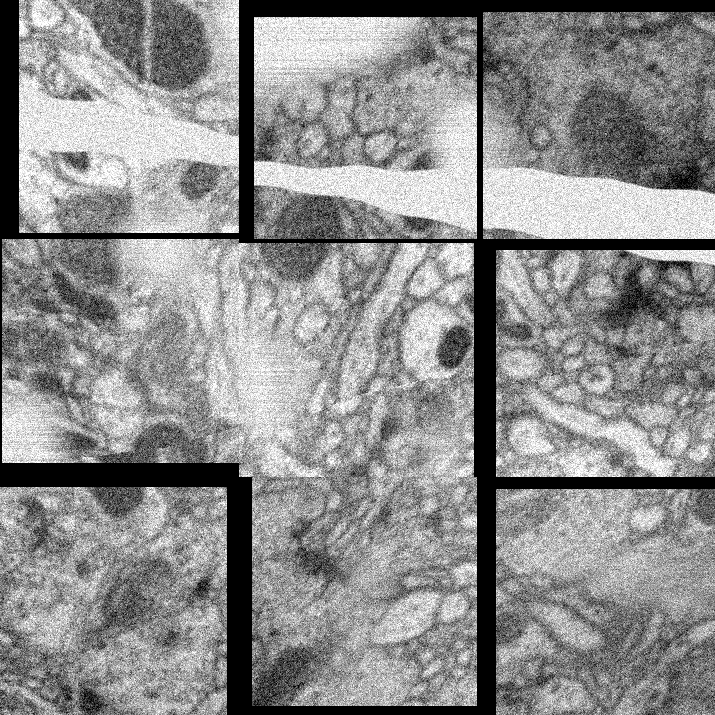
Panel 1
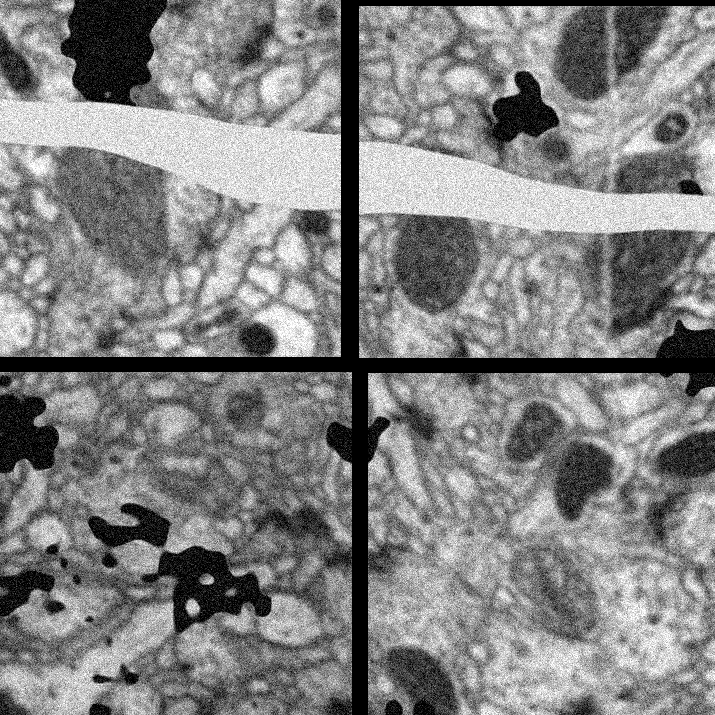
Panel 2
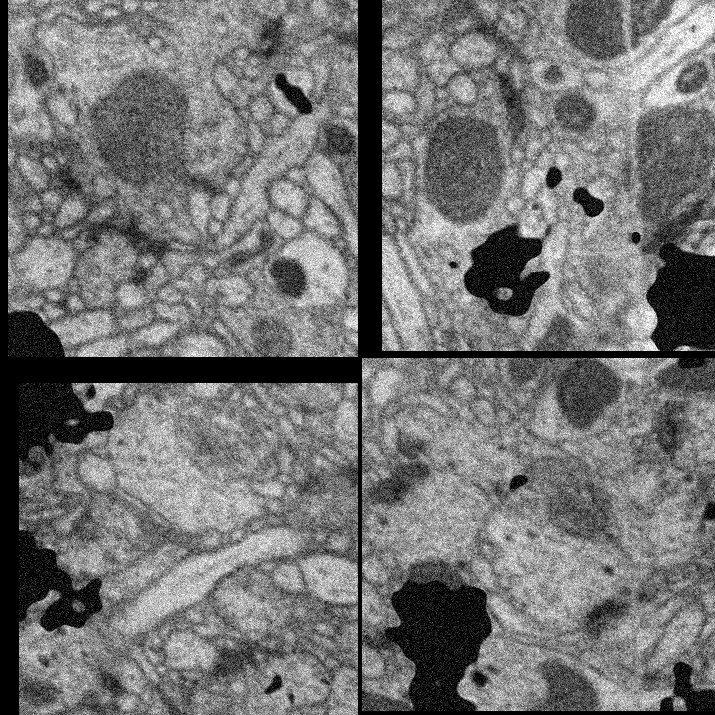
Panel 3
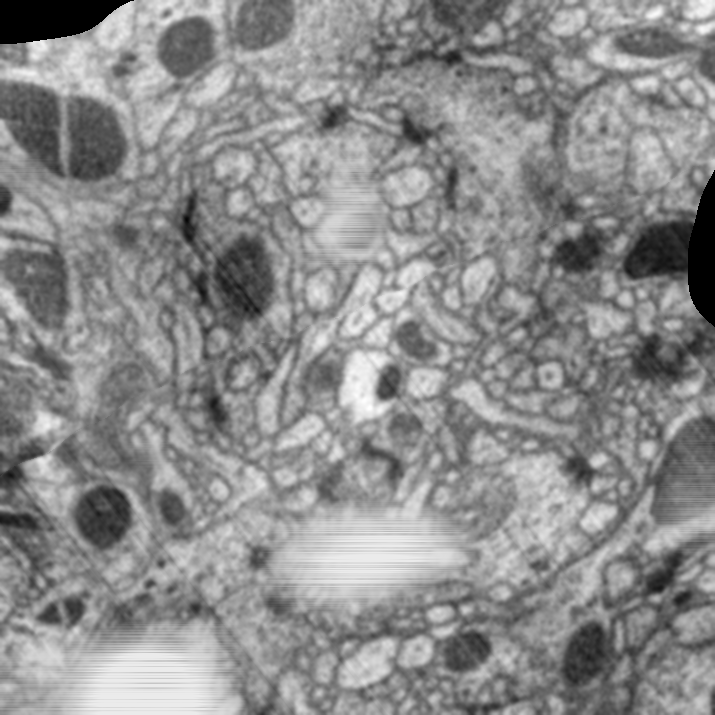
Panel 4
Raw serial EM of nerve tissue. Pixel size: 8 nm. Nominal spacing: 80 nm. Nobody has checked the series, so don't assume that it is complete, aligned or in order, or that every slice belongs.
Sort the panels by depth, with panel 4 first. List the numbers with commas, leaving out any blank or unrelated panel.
4, 1, 3, 2

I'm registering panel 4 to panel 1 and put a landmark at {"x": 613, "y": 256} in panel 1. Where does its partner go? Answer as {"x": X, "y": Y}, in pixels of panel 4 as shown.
{"x": 518, "y": 268}

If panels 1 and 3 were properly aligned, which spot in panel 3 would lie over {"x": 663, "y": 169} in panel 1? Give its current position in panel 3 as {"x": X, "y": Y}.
{"x": 90, "y": 165}

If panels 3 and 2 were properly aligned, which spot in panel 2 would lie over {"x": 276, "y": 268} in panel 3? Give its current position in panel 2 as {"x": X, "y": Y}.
{"x": 241, "y": 334}

